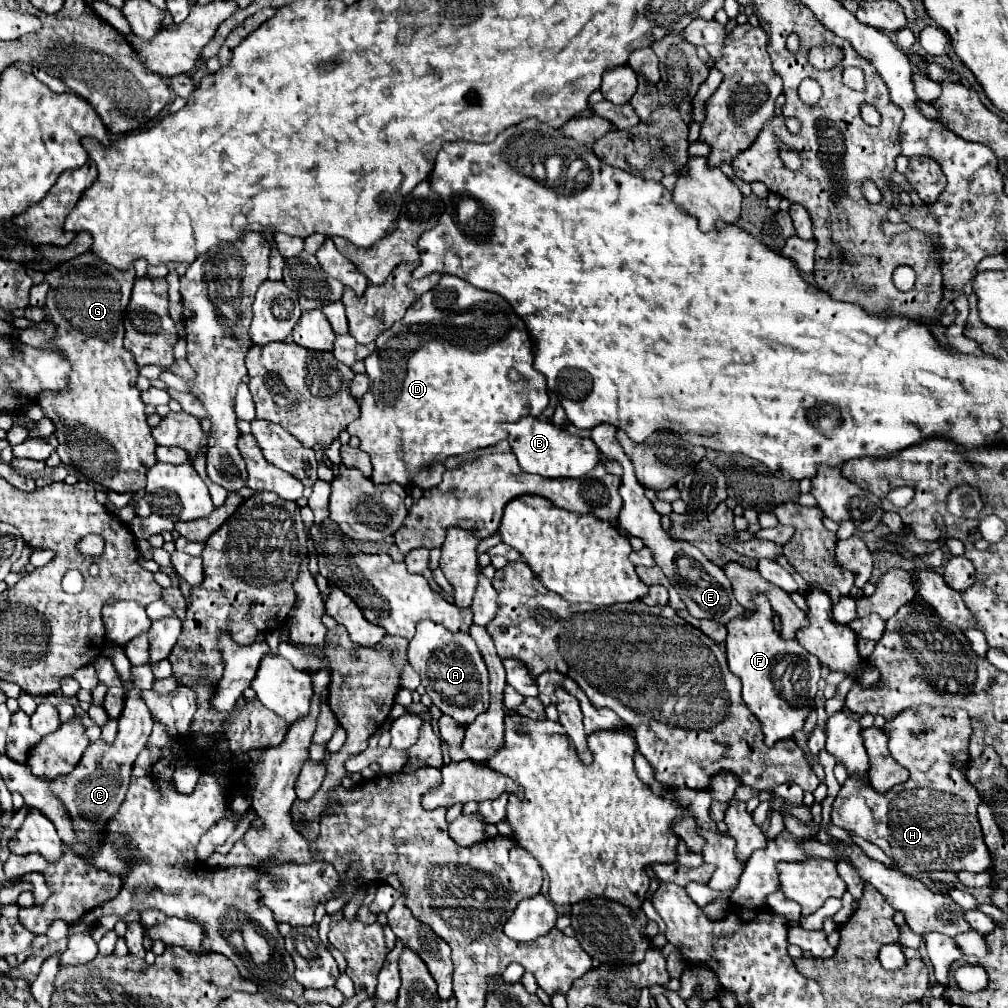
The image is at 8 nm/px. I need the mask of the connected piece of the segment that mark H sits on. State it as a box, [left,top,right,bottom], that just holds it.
[831,706,991,876]

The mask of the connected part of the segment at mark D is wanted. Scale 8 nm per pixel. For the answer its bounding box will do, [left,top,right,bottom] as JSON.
[347,274,549,486]

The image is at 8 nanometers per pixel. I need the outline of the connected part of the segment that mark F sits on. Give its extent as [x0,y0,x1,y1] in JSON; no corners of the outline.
[727,596,821,746]

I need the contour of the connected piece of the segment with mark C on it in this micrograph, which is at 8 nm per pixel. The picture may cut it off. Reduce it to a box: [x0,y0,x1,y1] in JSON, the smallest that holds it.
[49,642,153,852]

